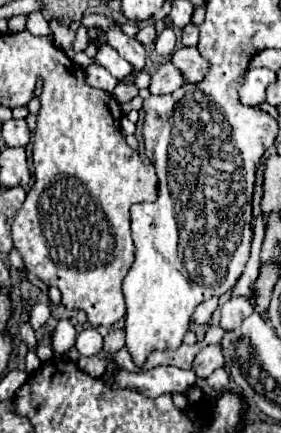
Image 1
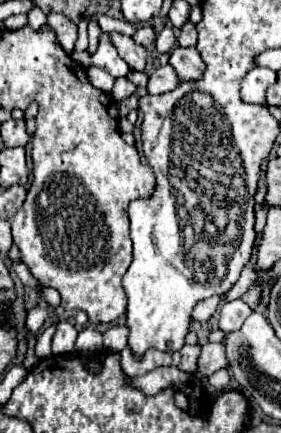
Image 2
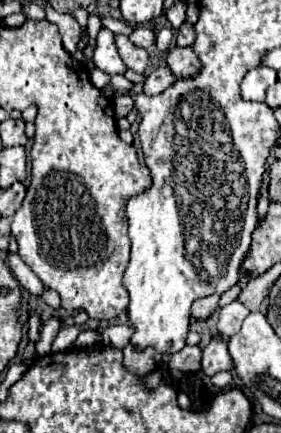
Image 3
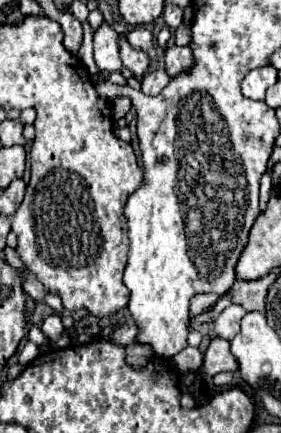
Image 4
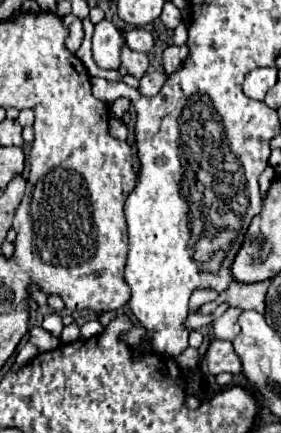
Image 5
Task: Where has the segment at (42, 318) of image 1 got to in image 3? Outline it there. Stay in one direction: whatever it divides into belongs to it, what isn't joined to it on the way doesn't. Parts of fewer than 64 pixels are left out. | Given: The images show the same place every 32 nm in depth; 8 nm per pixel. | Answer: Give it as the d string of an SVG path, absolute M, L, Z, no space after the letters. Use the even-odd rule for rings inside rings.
M38 312L30 314L30 318L28 318L28 336L30 336L32 342L36 342L40 338L40 326L42 326L40 314Z

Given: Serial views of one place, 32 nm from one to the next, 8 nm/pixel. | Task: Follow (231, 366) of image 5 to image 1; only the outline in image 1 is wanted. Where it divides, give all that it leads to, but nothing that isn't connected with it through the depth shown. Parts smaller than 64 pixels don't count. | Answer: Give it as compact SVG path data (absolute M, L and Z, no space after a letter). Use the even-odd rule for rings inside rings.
M220 344L202 348L192 362L192 370L200 378L208 378L216 368L222 368L222 366L224 366L224 356L222 356L222 350L220 350Z

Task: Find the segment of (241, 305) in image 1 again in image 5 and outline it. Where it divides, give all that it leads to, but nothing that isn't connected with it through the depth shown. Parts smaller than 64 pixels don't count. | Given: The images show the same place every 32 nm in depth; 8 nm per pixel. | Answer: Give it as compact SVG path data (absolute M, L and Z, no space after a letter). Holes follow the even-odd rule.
M230 306L218 320L214 320L214 324L212 324L214 336L220 340L234 340L240 334L240 324L238 324L240 312L242 312L240 308Z

